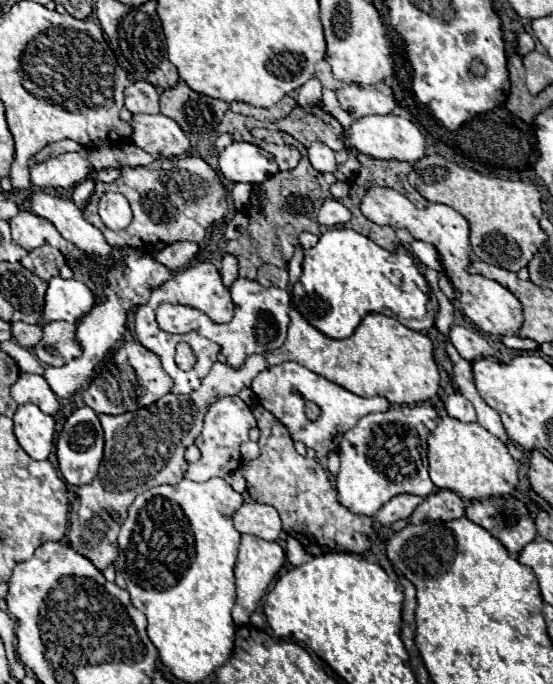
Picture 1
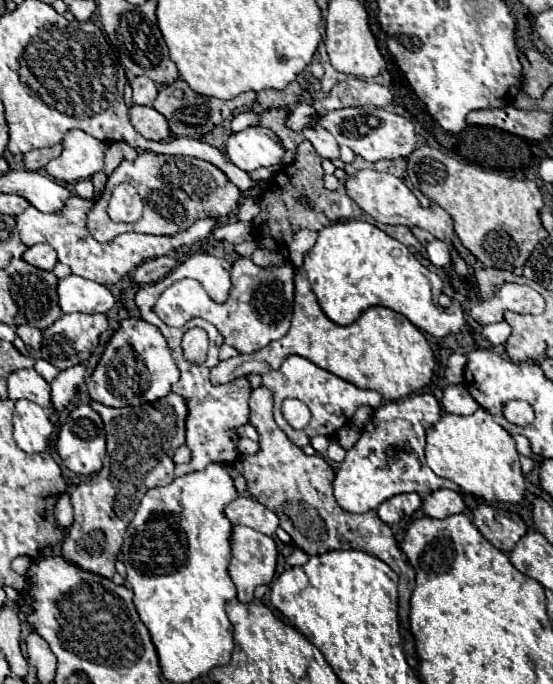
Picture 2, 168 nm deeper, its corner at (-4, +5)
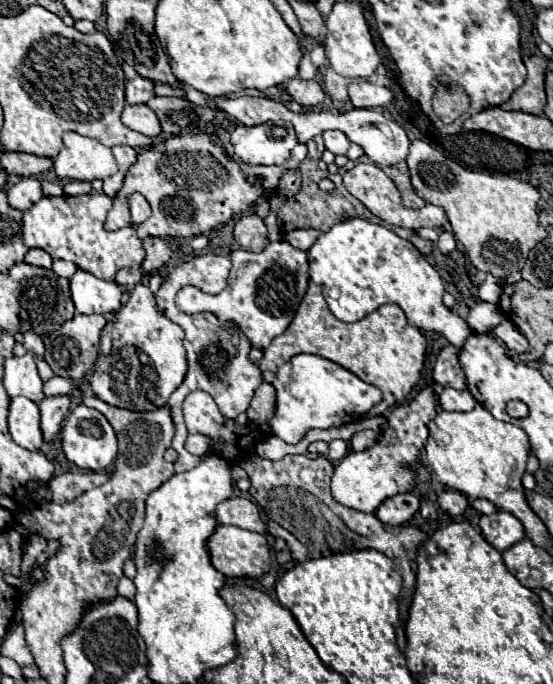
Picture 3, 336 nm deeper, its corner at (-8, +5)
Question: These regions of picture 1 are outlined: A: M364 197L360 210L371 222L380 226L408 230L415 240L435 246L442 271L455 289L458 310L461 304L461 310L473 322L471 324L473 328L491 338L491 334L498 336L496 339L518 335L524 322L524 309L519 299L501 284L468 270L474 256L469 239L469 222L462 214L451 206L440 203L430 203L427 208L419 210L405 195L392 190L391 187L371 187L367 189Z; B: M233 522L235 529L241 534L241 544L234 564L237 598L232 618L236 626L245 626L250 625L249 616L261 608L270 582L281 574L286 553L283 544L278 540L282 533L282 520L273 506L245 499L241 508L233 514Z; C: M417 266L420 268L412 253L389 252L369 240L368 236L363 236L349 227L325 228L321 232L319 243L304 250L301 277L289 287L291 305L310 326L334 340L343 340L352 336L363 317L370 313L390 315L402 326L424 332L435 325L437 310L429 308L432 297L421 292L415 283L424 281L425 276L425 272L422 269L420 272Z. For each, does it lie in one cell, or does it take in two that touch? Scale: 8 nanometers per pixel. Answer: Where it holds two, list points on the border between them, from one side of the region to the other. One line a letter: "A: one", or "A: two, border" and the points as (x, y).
A: one
B: two, border (241, 535), (243, 533), (251, 533), (270, 541), (278, 541)
C: one

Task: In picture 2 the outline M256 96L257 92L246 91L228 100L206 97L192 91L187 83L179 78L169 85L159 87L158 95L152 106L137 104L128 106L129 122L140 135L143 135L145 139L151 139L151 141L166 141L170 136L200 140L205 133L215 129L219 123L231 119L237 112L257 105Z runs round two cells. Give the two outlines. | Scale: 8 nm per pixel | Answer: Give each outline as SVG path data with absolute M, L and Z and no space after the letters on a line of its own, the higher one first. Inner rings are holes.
M179 78L169 85L159 87L158 95L155 101L153 101L152 106L155 111L165 117L167 124L169 124L170 136L181 136L200 140L205 133L209 133L211 129L215 129L219 123L231 119L237 112L257 105L256 96L257 92L246 91L228 100L206 97L205 95L199 95L199 93L192 91L187 86L187 83Z
M132 104L128 106L129 122L133 128L151 141L166 141L170 138L169 124L165 117L153 109L153 106Z

